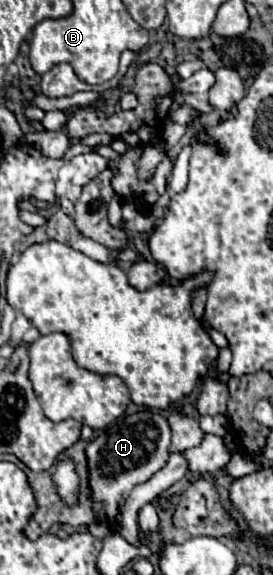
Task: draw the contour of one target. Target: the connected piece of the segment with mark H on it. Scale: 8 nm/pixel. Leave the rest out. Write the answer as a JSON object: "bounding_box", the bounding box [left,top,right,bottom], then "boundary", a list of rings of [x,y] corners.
{"bounding_box":[86,411,172,525],"boundary":[[[138,411],[134,415],[120,417],[116,423],[112,423],[104,431],[100,431],[98,437],[88,443],[88,447],[86,447],[88,487],[90,487],[90,505],[92,505],[92,513],[94,513],[96,519],[108,521],[110,525],[120,523],[124,503],[126,503],[130,491],[136,485],[148,481],[156,471],[160,471],[166,465],[166,461],[170,457],[170,451],[168,451],[170,449],[170,439],[172,439],[170,425],[158,411]]]}

